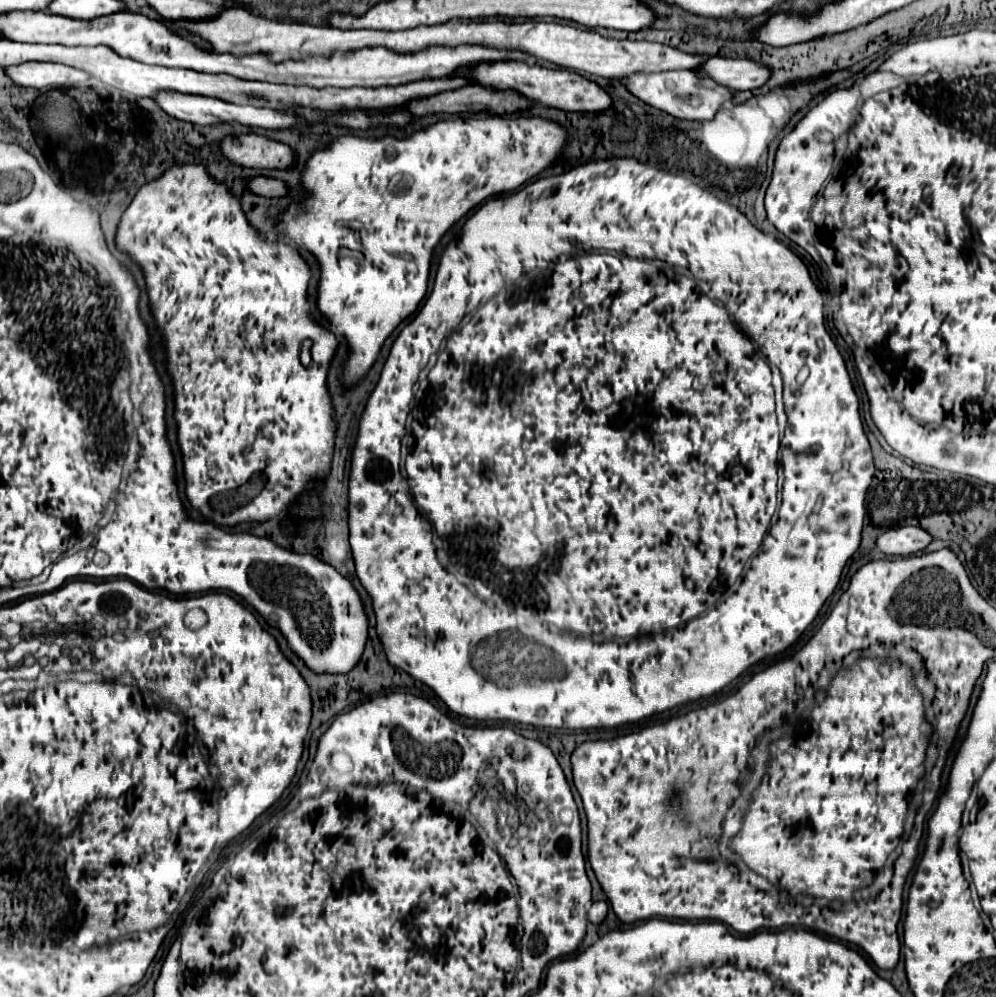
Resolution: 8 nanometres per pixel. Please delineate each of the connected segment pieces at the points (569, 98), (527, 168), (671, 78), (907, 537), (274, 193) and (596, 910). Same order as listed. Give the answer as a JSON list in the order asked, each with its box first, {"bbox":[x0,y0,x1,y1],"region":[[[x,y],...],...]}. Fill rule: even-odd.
[{"bbox":[455,61,613,111],"region":[[[503,61],[503,63],[481,63],[473,69],[461,69],[455,75],[465,75],[471,77],[473,81],[479,81],[479,85],[489,85],[495,89],[515,89],[521,95],[549,105],[549,107],[557,107],[563,111],[607,111],[613,107],[613,99],[611,95],[599,87],[595,81],[589,81],[585,77],[581,77],[575,71],[567,71],[567,69],[545,69],[539,65],[527,65],[523,61]]]},{"bbox":[281,117,567,387],"region":[[[487,117],[487,119],[447,119],[447,121],[439,121],[423,131],[413,133],[411,137],[405,139],[395,139],[391,135],[381,137],[381,139],[361,139],[361,137],[339,137],[335,143],[331,143],[327,149],[315,151],[311,155],[311,159],[307,161],[307,167],[303,171],[303,187],[307,191],[311,191],[311,197],[299,205],[289,207],[283,213],[281,219],[281,235],[287,237],[291,243],[295,243],[301,249],[311,251],[321,265],[321,279],[319,279],[319,299],[317,299],[317,307],[323,313],[323,317],[333,325],[337,335],[345,335],[349,345],[351,345],[351,357],[343,367],[343,385],[351,387],[353,383],[357,383],[359,379],[363,379],[367,375],[367,371],[371,369],[371,365],[375,363],[379,349],[383,345],[383,341],[389,337],[389,333],[409,315],[417,309],[419,301],[425,297],[427,291],[427,279],[429,279],[429,261],[431,261],[431,253],[435,249],[435,245],[439,243],[439,239],[447,233],[447,229],[461,219],[469,209],[473,209],[475,205],[479,205],[481,201],[485,201],[489,195],[495,193],[503,193],[503,191],[513,191],[517,189],[521,183],[525,183],[527,179],[531,179],[533,175],[537,175],[539,171],[547,169],[559,155],[561,149],[565,145],[567,139],[567,131],[547,119],[541,117]]]},{"bbox":[621,69,733,121],"region":[[[679,69],[679,71],[661,71],[661,73],[633,73],[633,77],[621,79],[629,93],[633,93],[643,103],[665,111],[677,119],[689,121],[709,121],[715,113],[733,99],[733,91],[725,89],[725,85],[717,85],[717,81],[709,77],[699,77],[695,69]]]},{"bbox":[877,527,933,555],"region":[[[901,527],[901,529],[891,529],[883,533],[877,539],[877,547],[889,555],[913,555],[917,551],[923,551],[929,543],[933,541],[933,535],[921,527]]]},{"bbox":[249,177,289,197],"region":[[[255,177],[249,181],[249,189],[257,195],[265,195],[265,197],[287,197],[289,189],[283,181],[279,179],[271,179],[271,177]]]},{"bbox":[587,901,609,923],"region":[[[595,901],[593,905],[591,905],[587,917],[589,917],[591,923],[601,923],[601,921],[606,918],[608,910],[609,905],[606,901]]]}]

